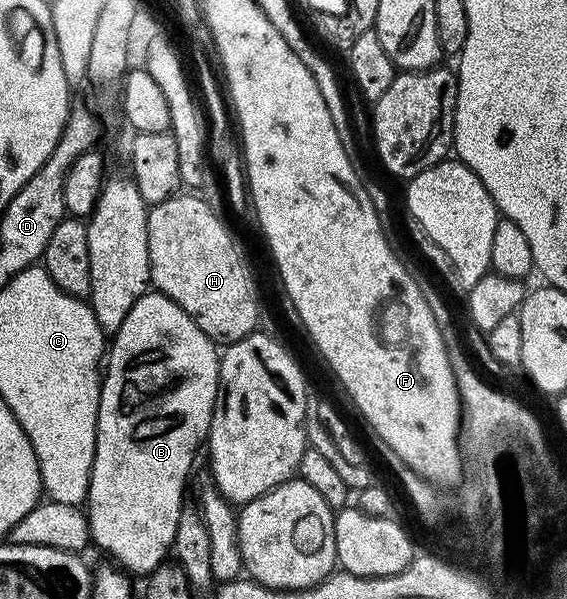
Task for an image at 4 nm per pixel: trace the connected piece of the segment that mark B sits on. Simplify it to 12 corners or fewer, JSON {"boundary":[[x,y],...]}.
{"boundary":[[166,294],[112,335],[84,509],[148,576],[210,437],[220,350]]}

